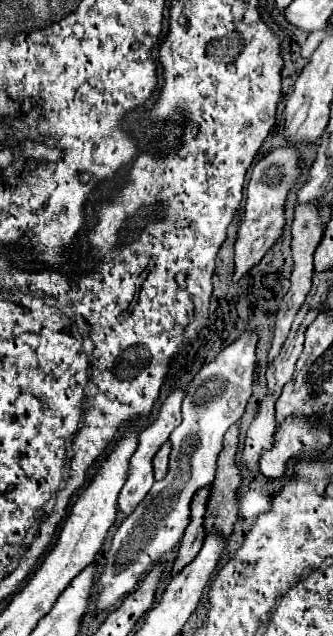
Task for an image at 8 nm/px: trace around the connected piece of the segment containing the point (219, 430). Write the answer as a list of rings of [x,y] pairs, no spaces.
[[[245,332],[215,360],[205,364],[185,388],[183,422],[169,436],[169,472],[161,482],[153,484],[145,500],[117,528],[95,584],[95,616],[117,606],[117,602],[133,592],[145,578],[145,574],[181,542],[183,530],[189,520],[191,500],[197,490],[213,482],[223,434],[231,424],[239,422],[251,396],[255,372],[255,344],[257,336]]]

